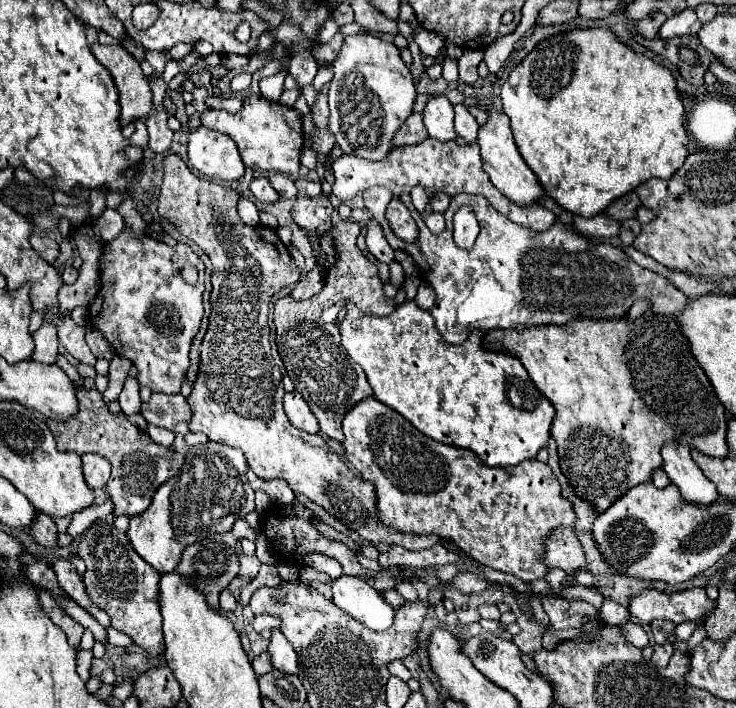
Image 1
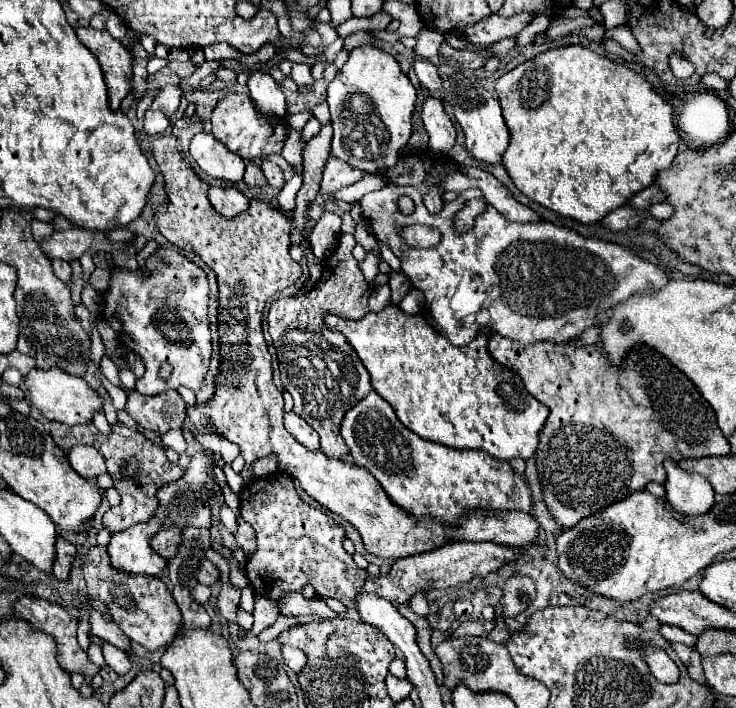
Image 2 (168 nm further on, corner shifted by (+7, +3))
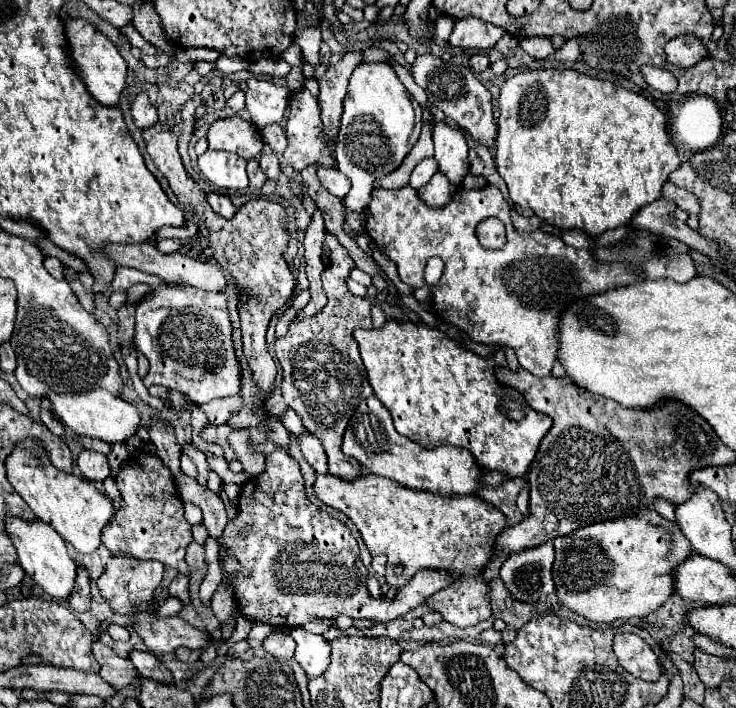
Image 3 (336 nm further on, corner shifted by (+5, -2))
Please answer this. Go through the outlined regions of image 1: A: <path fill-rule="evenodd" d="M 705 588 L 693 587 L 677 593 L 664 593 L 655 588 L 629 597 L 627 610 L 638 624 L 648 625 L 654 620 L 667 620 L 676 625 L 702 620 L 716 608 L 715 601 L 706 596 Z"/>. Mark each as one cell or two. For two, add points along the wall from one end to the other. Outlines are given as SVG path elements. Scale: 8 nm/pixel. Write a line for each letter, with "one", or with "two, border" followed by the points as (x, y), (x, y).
A: one

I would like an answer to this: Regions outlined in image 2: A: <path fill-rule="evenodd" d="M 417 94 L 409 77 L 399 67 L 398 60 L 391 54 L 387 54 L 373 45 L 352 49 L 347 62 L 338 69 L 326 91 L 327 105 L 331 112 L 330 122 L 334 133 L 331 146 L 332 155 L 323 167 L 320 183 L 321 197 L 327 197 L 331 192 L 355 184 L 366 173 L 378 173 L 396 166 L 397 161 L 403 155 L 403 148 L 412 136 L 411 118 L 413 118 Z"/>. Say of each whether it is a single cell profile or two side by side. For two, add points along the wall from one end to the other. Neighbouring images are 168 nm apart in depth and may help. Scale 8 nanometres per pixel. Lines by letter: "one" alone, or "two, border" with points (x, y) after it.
A: two, border (331, 155), (346, 161), (365, 173)

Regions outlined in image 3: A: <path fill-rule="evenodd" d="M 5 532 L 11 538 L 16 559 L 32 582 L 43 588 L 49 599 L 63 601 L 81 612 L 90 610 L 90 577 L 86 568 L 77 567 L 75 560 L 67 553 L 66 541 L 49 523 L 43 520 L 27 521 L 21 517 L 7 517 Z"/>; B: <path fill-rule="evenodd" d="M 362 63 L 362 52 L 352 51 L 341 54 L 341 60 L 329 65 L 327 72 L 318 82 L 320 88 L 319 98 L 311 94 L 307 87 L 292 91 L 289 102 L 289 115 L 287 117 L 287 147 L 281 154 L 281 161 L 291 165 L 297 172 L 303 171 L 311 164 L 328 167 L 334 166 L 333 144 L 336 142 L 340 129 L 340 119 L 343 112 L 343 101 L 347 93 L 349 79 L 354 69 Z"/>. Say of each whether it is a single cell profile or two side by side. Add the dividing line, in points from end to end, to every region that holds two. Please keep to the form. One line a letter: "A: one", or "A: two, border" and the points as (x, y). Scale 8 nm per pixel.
A: two, border (77, 567), (73, 585), (64, 602)
B: two, border (318, 99), (322, 135), (332, 145)

